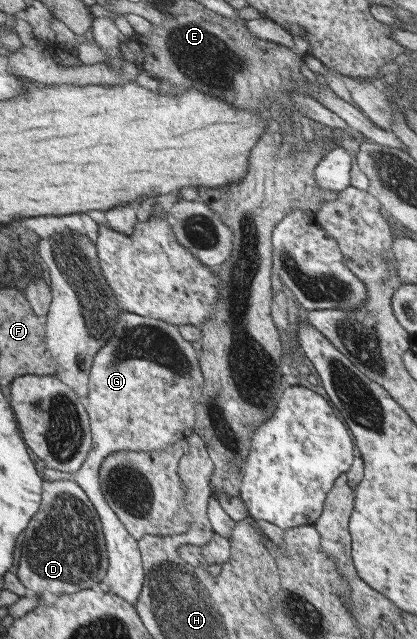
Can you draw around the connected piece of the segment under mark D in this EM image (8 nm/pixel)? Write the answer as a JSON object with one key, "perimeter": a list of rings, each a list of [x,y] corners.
{"perimeter":[[[74,479],[44,480],[44,485],[46,505],[42,505],[42,513],[34,517],[30,529],[26,529],[24,551],[16,574],[19,581],[28,592],[35,594],[49,591],[59,595],[96,588],[107,577],[110,567],[106,536],[98,510]]]}

